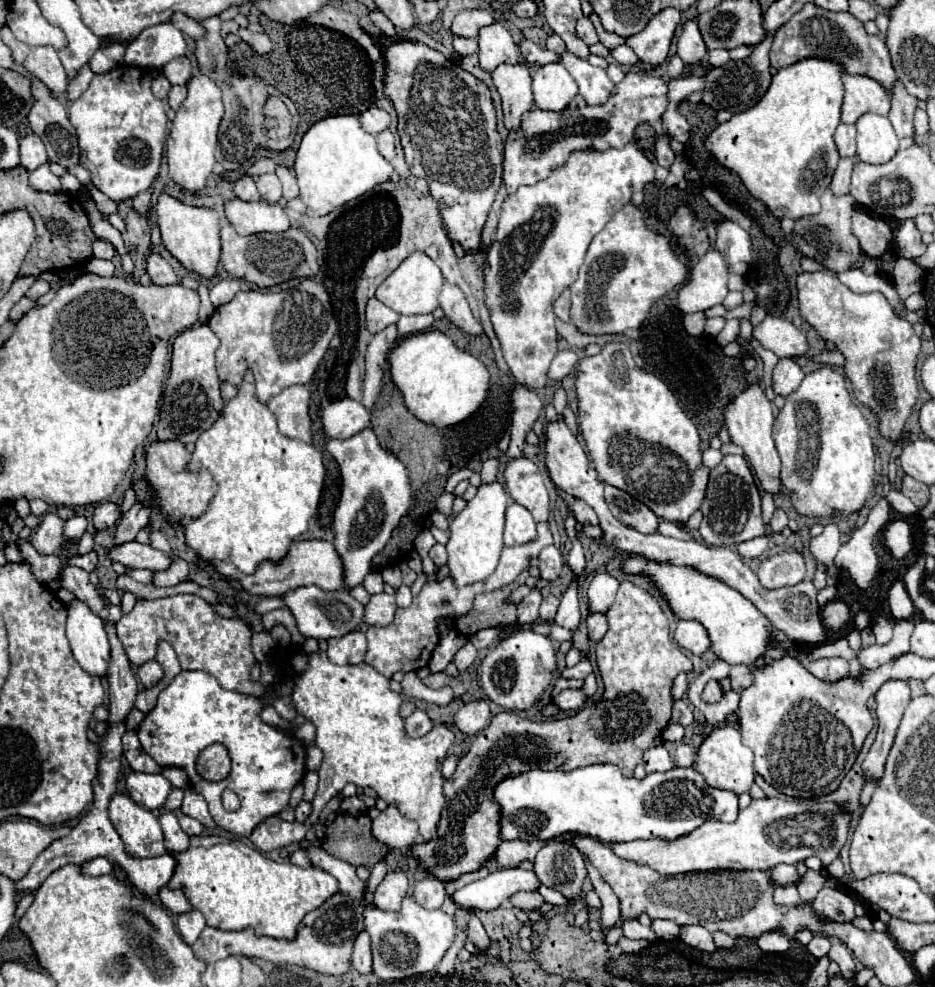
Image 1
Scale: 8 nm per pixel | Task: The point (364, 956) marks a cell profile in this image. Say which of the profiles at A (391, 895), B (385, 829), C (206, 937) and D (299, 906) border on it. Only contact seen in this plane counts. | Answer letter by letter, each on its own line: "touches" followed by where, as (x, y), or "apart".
A: apart
B: apart
C: touches (353, 946)
D: apart

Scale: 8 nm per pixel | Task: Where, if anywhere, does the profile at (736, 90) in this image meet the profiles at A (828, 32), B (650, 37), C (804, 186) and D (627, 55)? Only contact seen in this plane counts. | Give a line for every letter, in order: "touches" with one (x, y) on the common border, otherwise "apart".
A: touches (770, 49)
B: apart
C: touches (758, 101)
D: apart

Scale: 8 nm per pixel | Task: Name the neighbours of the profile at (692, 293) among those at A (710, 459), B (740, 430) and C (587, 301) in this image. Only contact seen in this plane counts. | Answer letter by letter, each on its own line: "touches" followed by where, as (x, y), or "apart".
A: apart
B: apart
C: touches (686, 279)

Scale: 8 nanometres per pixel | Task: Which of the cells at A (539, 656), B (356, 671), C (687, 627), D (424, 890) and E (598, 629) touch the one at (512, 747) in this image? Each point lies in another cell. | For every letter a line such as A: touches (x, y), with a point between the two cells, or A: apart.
A: touches (508, 710)
B: touches (439, 816)
C: touches (680, 647)
D: touches (435, 877)
E: touches (605, 632)

